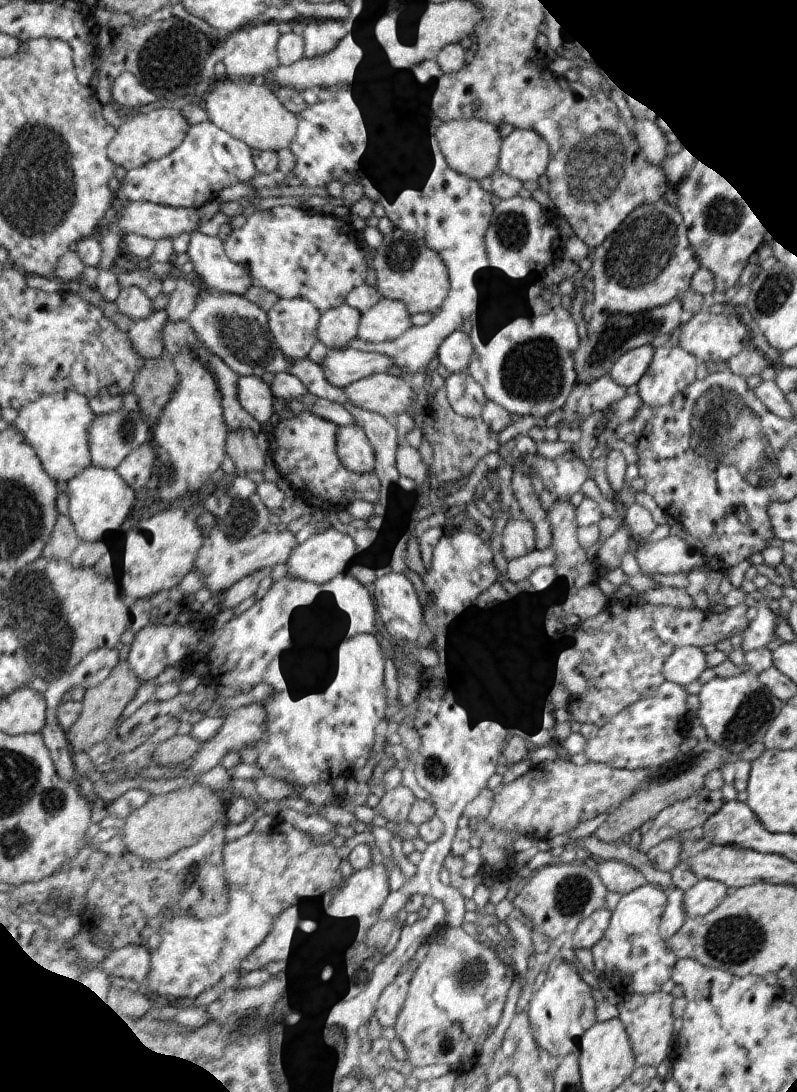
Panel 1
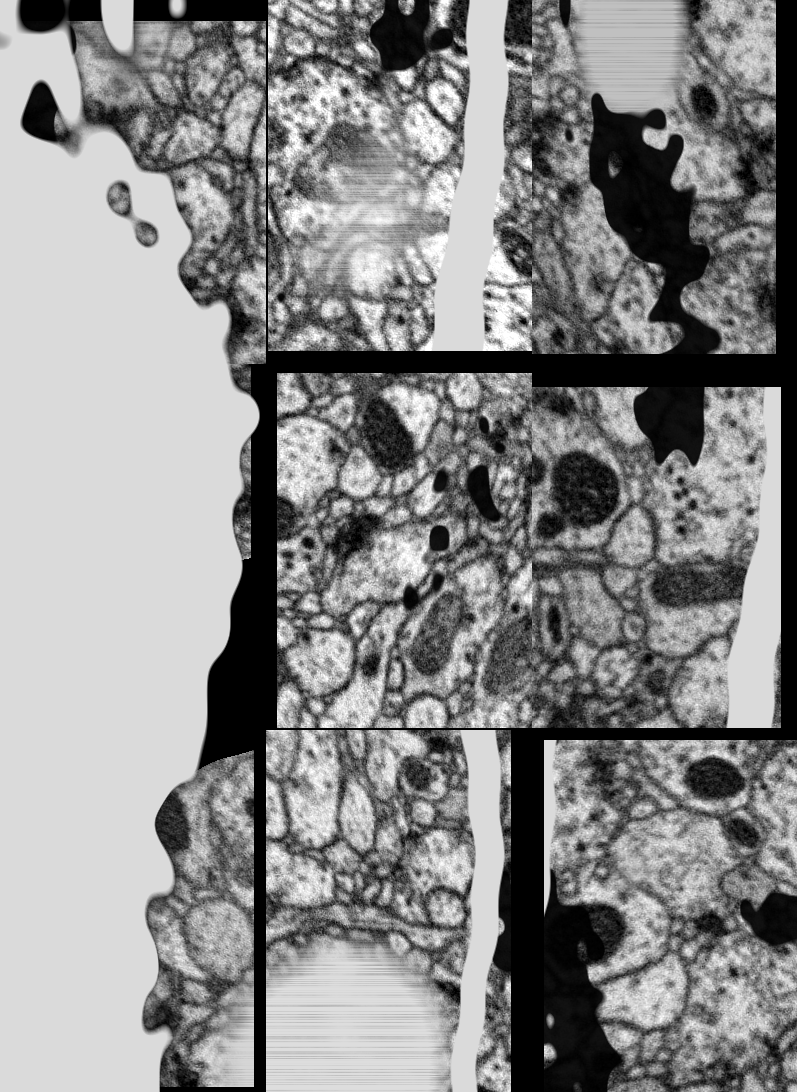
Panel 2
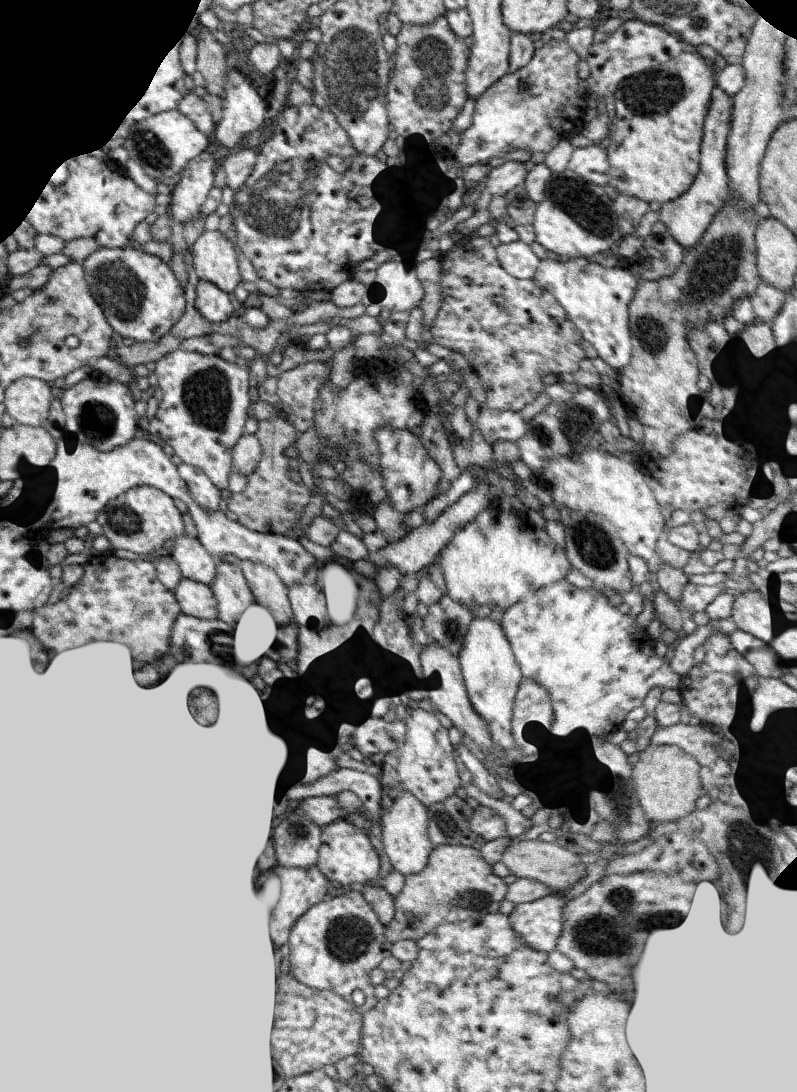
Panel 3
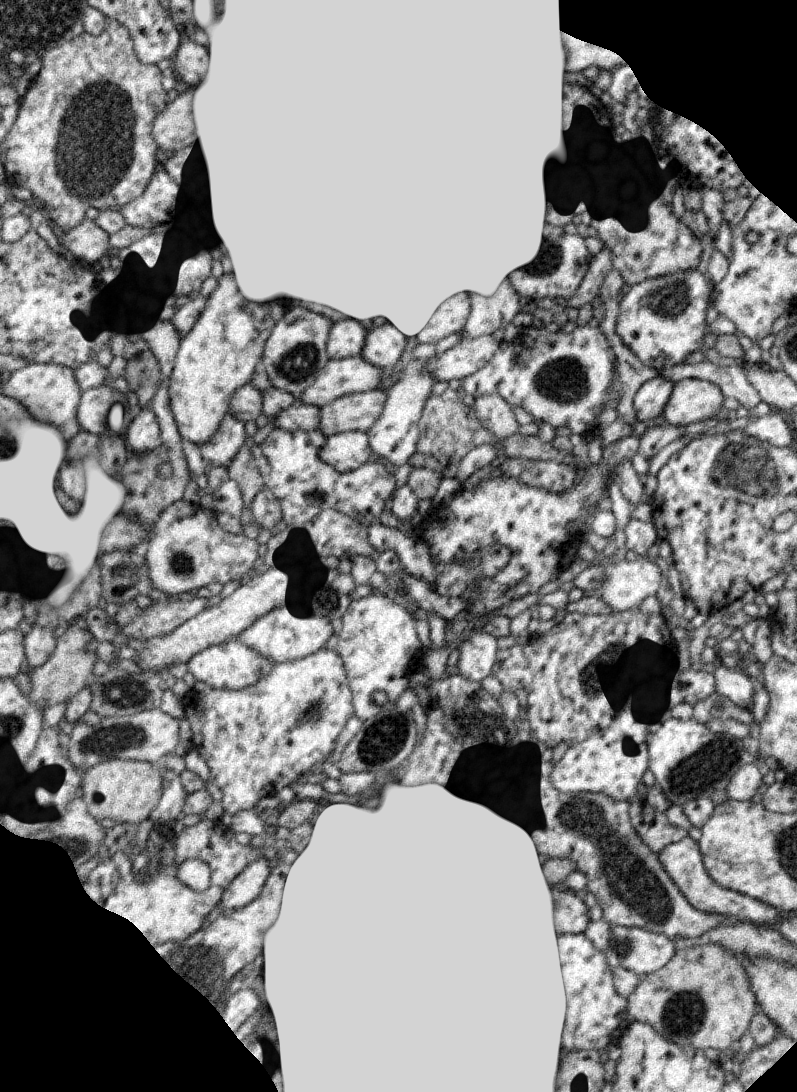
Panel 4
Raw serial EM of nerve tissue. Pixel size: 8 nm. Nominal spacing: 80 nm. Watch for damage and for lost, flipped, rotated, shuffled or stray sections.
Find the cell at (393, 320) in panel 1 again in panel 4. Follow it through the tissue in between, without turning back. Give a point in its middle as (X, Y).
(383, 346)

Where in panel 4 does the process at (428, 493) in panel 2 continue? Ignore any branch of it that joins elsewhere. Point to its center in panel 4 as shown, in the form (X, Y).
(736, 686)

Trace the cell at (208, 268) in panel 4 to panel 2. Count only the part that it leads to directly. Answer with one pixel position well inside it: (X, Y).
(206, 68)

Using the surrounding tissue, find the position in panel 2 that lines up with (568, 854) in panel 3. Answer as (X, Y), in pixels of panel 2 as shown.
(564, 594)

